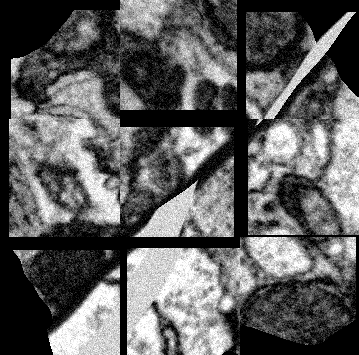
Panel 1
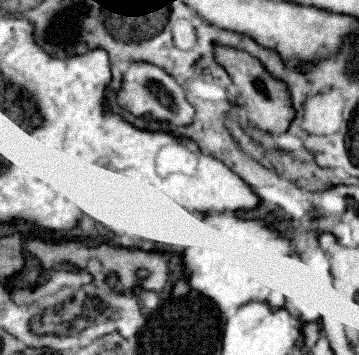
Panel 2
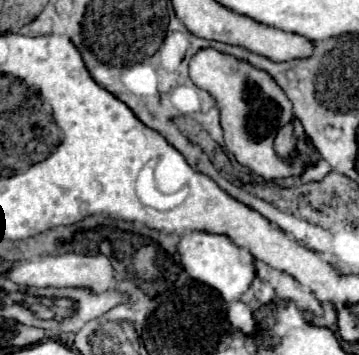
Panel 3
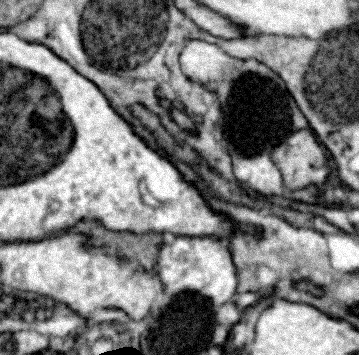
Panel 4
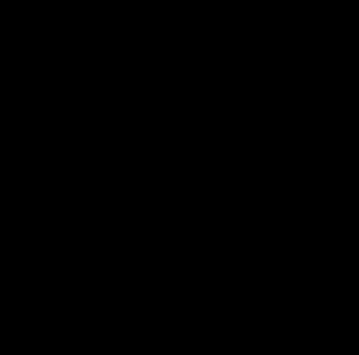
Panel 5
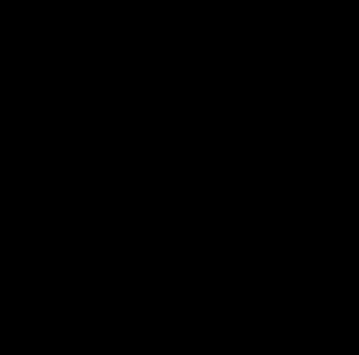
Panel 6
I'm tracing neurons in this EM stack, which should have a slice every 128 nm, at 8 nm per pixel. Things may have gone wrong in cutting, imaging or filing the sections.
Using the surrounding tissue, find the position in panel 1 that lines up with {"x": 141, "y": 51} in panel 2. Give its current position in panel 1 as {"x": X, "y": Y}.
{"x": 264, "y": 101}

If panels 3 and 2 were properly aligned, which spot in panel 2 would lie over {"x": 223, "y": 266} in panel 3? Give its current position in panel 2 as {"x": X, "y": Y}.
{"x": 216, "y": 278}

